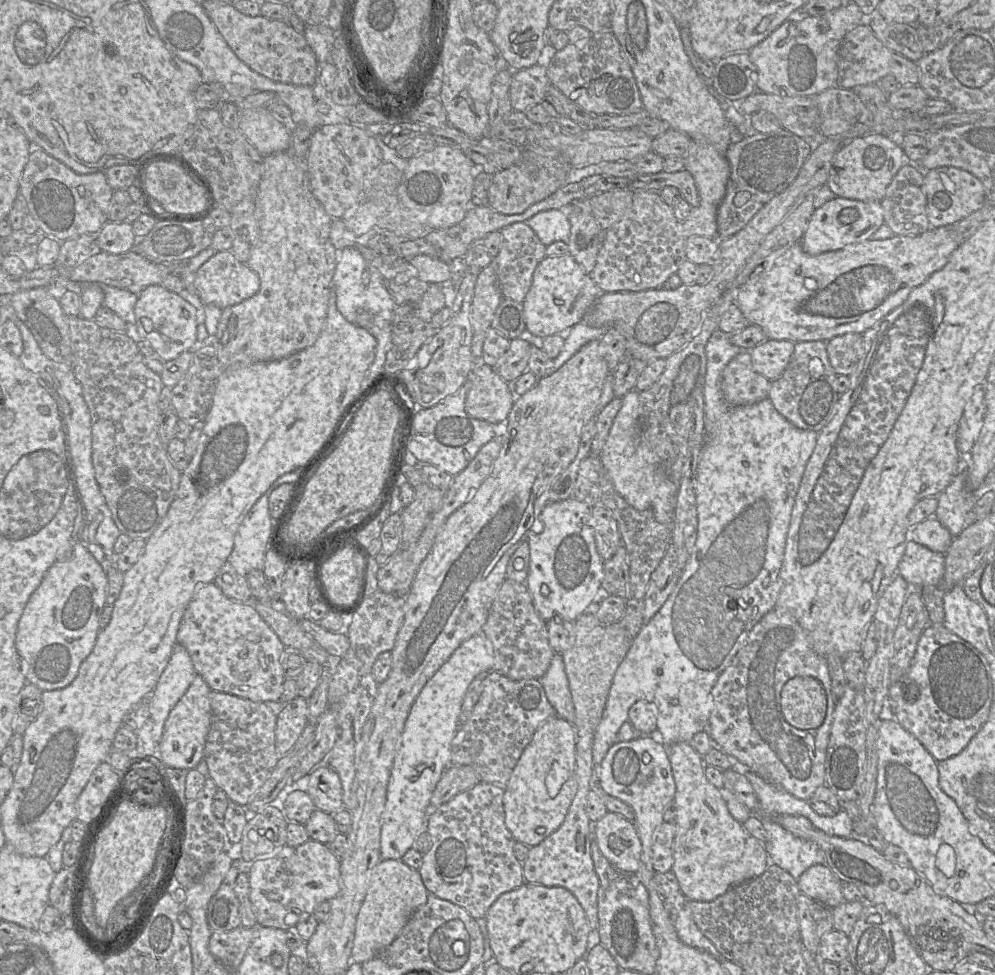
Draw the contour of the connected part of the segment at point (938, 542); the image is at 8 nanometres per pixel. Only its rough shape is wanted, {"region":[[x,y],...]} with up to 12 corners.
{"region":[[936,516],[909,529],[909,540],[942,554],[953,538]]}

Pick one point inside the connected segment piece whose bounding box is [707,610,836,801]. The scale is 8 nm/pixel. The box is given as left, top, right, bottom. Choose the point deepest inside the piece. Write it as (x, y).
(747, 723)

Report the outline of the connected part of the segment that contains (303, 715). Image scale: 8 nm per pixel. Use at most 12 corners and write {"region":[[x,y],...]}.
{"region":[[308,699],[283,705],[275,729],[278,755],[293,747],[308,723]]}

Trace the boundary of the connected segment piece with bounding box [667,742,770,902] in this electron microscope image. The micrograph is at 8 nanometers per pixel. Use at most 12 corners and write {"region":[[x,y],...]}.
{"region":[[687,742],[676,784],[675,874],[713,901],[762,875],[766,846],[735,820]]}

